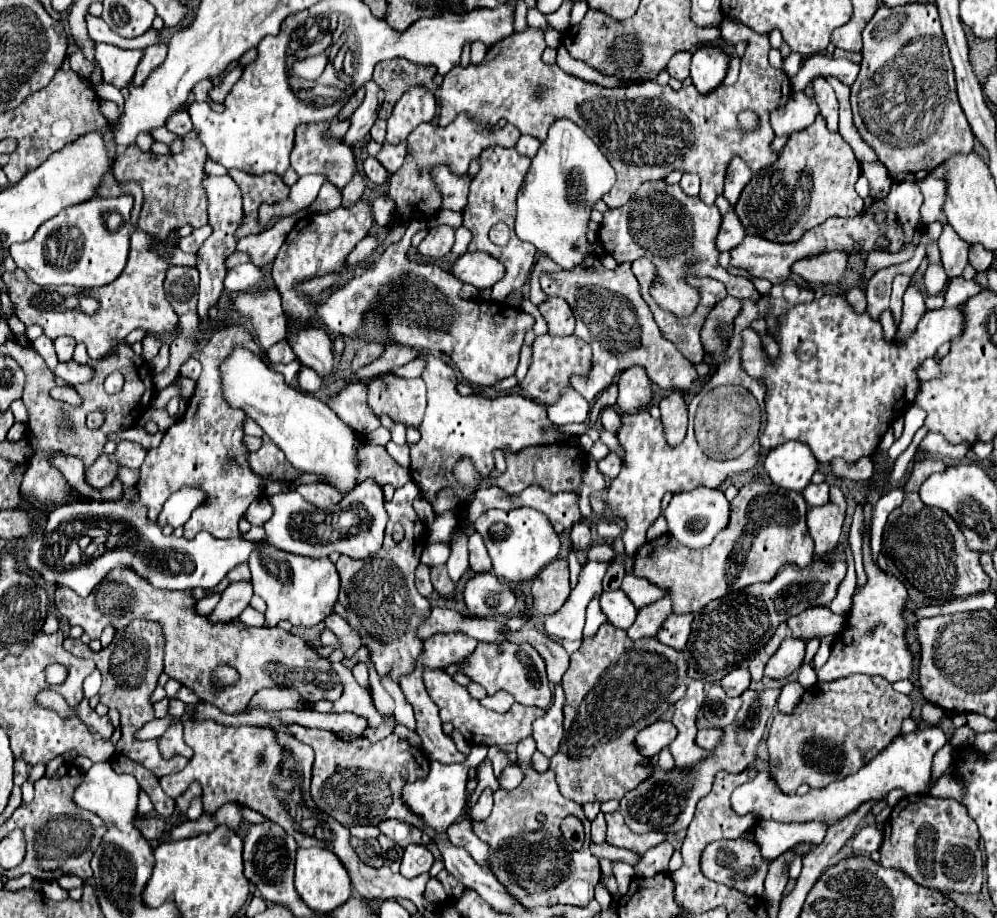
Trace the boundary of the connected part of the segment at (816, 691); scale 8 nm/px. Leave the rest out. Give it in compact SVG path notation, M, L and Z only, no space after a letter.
M849 675L841 681L815 683L805 691L793 715L775 715L767 739L769 773L785 793L795 793L803 783L823 789L877 757L901 733L901 723L911 717L911 709L911 699L877 675Z

